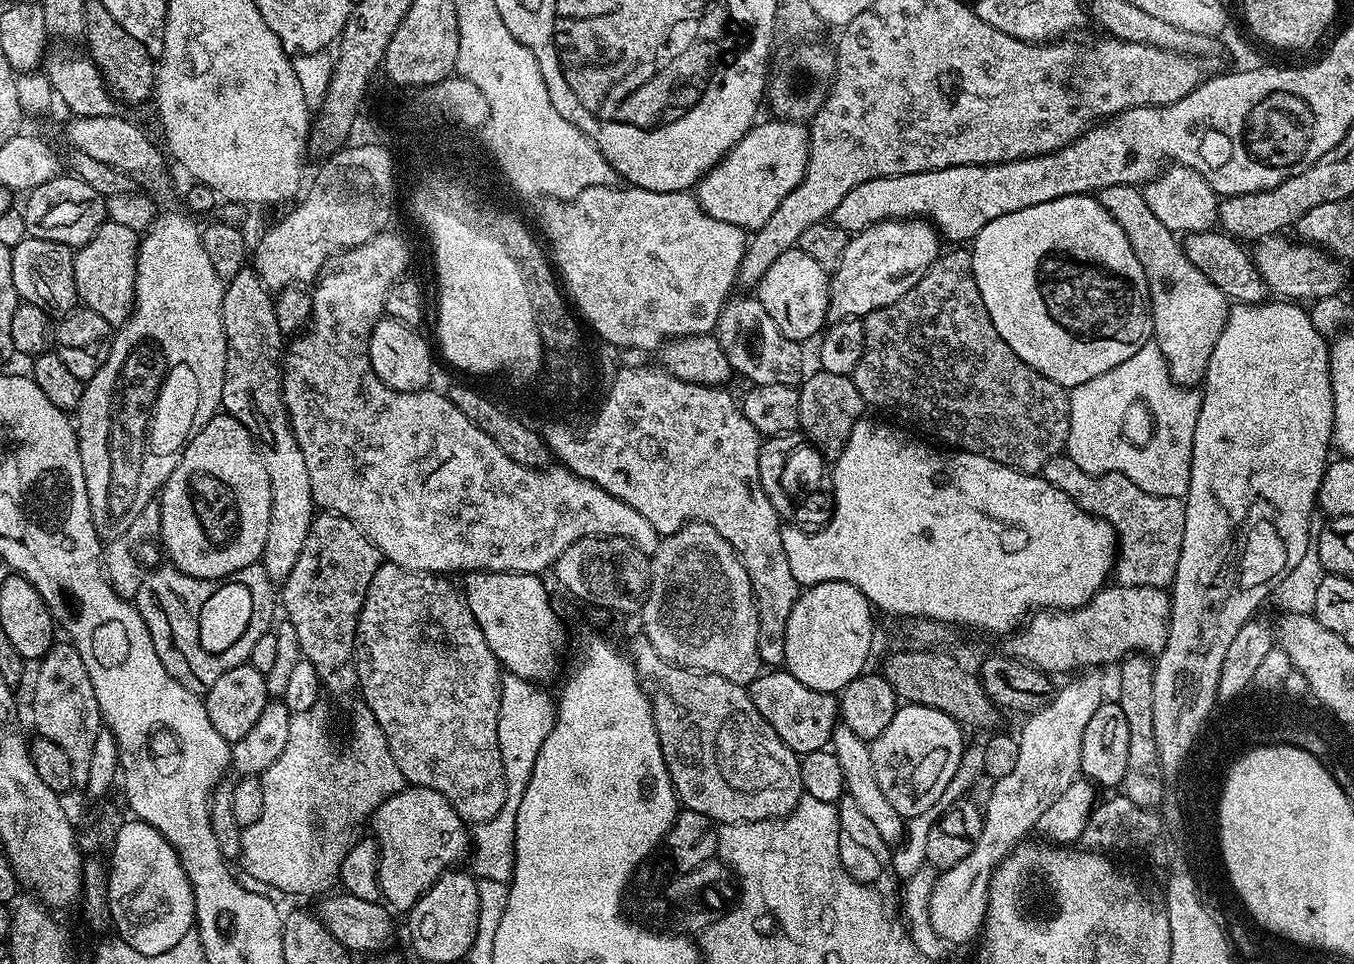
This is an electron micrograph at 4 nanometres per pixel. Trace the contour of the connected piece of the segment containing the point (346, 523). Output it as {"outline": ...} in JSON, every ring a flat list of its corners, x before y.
{"outline":[[320,514,315,517,310,526,310,532,306,534,306,546,302,546,302,552,298,554,298,562,294,562,294,570,290,570,288,577,282,581,282,587,279,589,278,600,282,605,282,612,286,620,293,624,298,634,298,642,300,643,300,654,303,659,309,660,314,666,314,670,318,670,318,678,321,685,325,689,328,688,336,696,344,696,347,692,355,693,358,688,358,681,356,679,356,666,353,663,354,653,356,651,356,624,360,620,360,611,362,610,362,602,366,598,366,590,370,586,370,578,374,578,374,574,380,569,382,557,379,550,374,547,365,536,364,532,358,527,354,526,354,522,347,520,345,516,337,516,335,514]]}

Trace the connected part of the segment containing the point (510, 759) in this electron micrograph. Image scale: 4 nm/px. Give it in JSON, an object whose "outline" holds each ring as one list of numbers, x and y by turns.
{"outline":[[504,672,500,678,500,705,498,706,498,750,502,750,502,770,506,774,506,802,494,818,475,825,470,832,471,871,479,879,490,879,508,884,512,879,512,867,516,864,516,819,518,806,522,806,522,794,530,782,534,762,538,762,538,750,550,734,556,721,556,705,553,697,539,692,539,687]]}

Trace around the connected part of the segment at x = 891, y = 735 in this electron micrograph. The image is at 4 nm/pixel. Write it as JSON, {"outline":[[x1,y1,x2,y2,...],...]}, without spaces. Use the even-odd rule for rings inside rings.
{"outline":[[905,703,897,707,890,726,886,726,886,730,882,730,882,734,878,734,878,738,871,741,868,756,872,760,874,778,878,778,878,786,886,802,890,802,890,806,894,806,900,816,909,818,923,812,931,813,932,807,939,805,942,792,950,785,950,778,955,776,959,763,962,762,966,745,964,732,965,729,956,723,956,719,947,716,942,710,925,704]]}

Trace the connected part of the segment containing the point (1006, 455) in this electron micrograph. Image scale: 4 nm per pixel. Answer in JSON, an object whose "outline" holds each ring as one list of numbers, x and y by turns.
{"outline":[[967,247,945,251,898,302,863,317,864,353,852,372,865,405,897,412,920,433,952,450,990,458,1029,474,1043,473,1050,458,1065,451,1070,434,1069,389,1034,371,1006,346,978,294,972,254]]}

